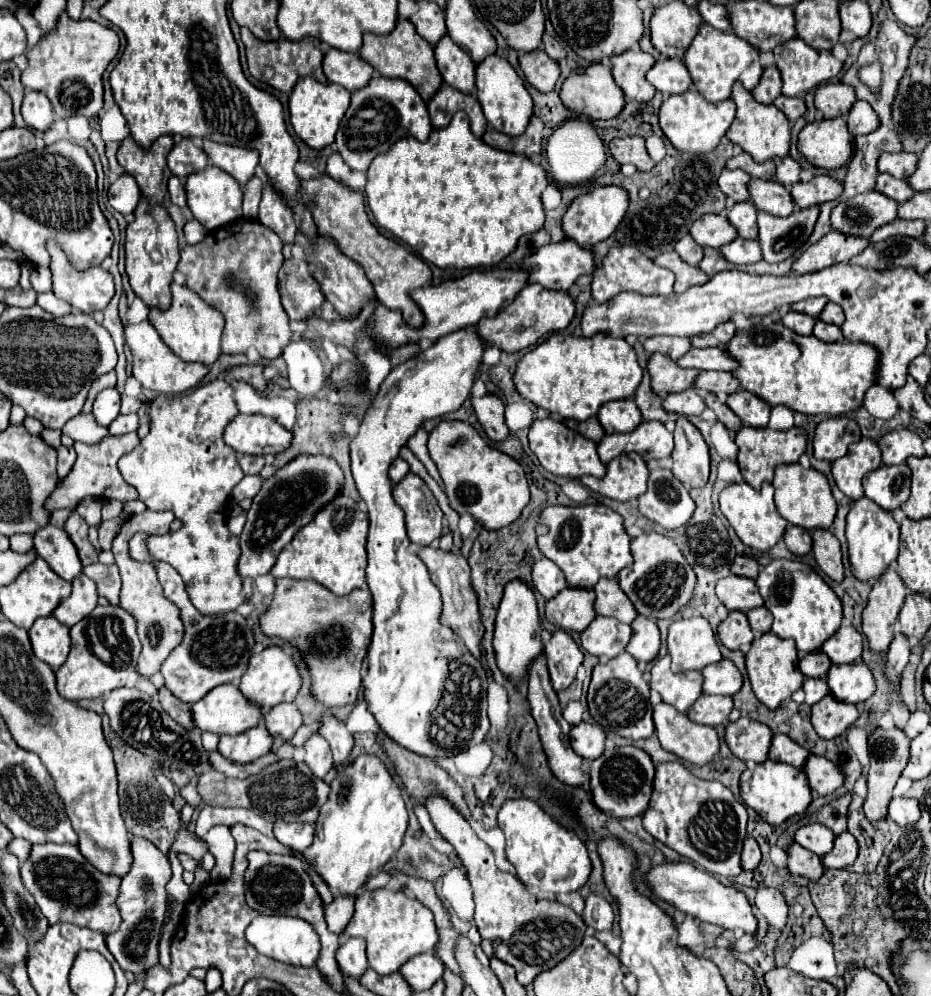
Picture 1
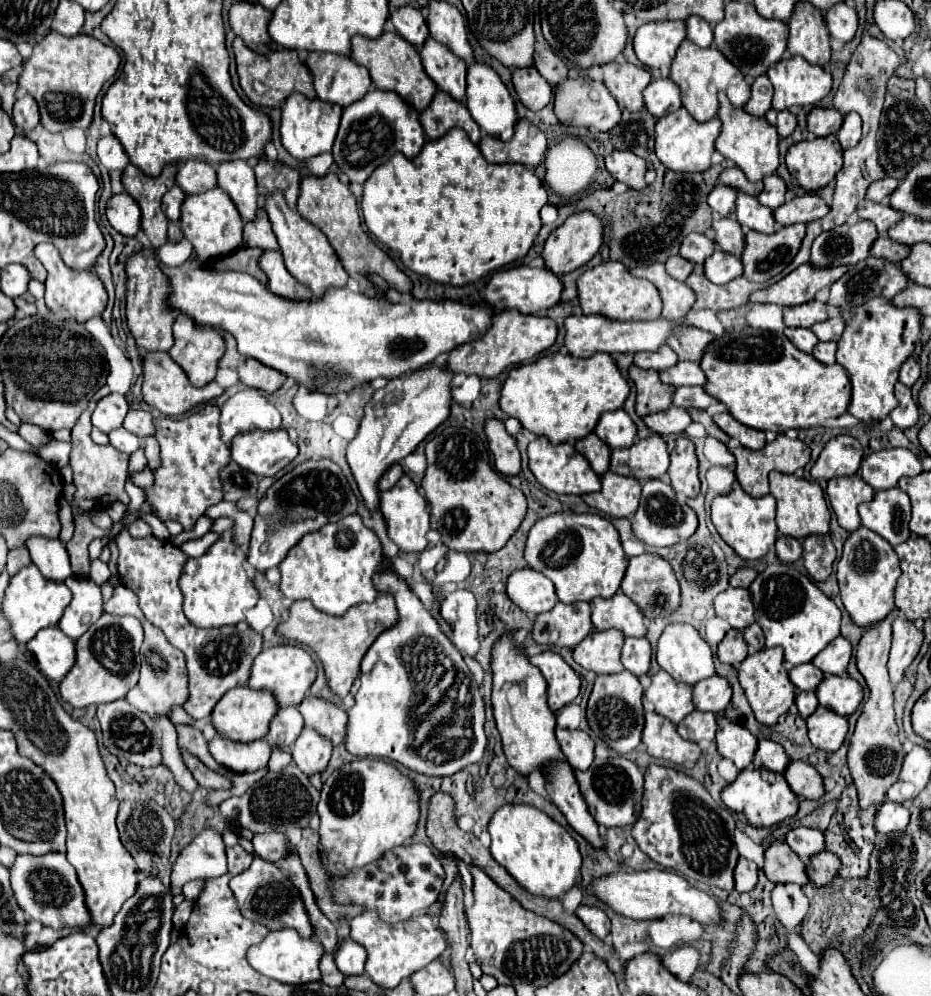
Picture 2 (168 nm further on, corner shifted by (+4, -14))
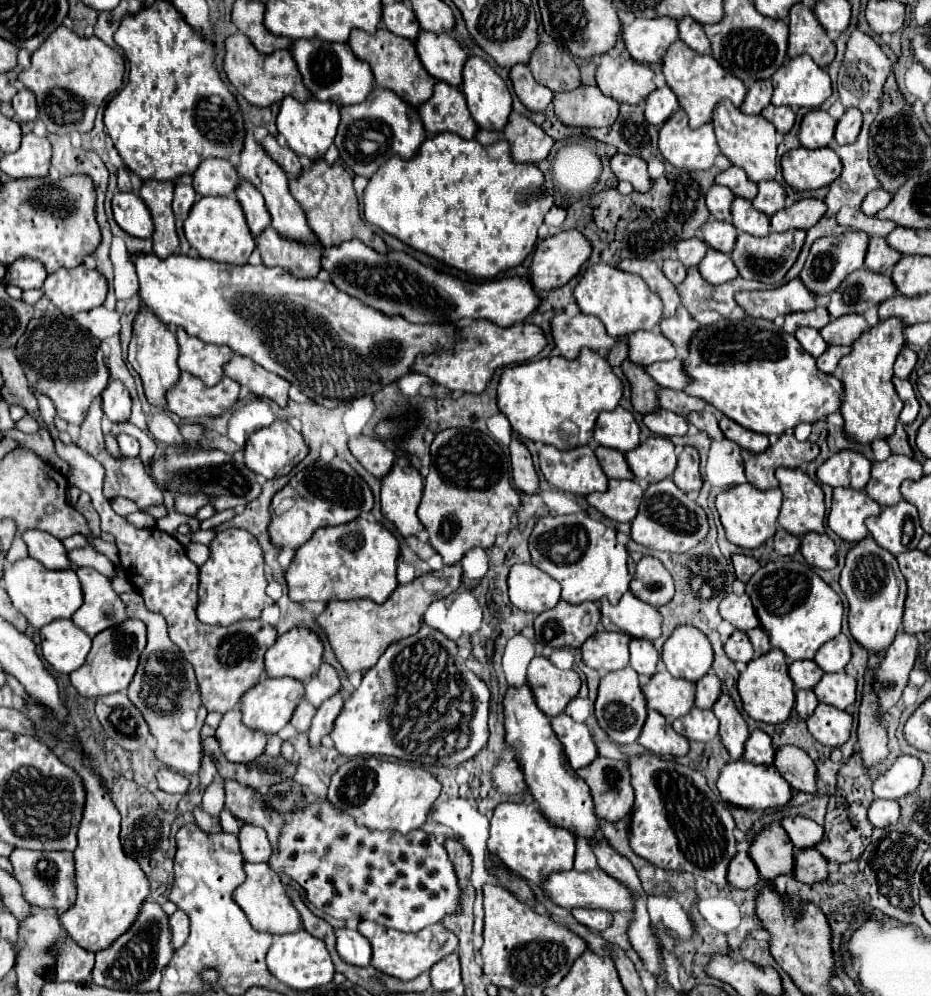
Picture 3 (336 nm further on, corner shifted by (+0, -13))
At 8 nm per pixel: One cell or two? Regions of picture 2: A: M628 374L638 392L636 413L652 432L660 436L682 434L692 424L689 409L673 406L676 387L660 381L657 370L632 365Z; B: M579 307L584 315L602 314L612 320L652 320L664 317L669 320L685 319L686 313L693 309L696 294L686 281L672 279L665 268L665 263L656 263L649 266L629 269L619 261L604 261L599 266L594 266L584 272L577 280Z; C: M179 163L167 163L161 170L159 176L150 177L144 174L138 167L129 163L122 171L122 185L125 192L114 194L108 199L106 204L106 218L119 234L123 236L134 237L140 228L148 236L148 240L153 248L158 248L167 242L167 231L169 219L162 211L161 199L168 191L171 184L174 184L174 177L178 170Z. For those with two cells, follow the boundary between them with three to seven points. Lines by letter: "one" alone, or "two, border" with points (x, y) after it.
A: two, border (672, 405), (657, 411), (642, 418)
B: two, border (630, 269), (629, 271), (632, 274), (648, 279), (659, 291), (662, 303), (661, 316)
C: two, border (125, 192), (137, 203), (140, 210), (141, 227)

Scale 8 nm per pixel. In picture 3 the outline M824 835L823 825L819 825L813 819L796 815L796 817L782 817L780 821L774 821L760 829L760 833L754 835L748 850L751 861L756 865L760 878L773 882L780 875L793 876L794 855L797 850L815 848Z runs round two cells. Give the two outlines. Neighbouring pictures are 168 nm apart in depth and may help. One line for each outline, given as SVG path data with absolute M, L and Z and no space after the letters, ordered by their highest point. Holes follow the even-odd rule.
M796 815L796 817L782 817L779 821L785 829L794 850L815 848L824 835L823 825L819 825L813 819Z
M778 821L762 827L748 850L760 878L770 882L780 875L793 876L795 852L790 836Z

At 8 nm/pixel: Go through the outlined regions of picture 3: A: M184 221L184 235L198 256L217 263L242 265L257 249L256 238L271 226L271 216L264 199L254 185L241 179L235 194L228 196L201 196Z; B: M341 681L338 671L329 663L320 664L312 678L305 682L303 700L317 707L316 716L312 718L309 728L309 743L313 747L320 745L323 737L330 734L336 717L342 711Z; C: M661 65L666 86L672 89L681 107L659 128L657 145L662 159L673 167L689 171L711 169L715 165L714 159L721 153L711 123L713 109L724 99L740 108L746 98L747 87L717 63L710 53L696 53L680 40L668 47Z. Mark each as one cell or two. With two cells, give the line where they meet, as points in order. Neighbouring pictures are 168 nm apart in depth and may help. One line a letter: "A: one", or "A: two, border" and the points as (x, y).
A: two, border (235, 194), (234, 196), (239, 202), (249, 231), (255, 238)
B: two, border (338, 692), (325, 699), (319, 708)
C: two, border (681, 110), (687, 114), (688, 123), (693, 128), (710, 122)

